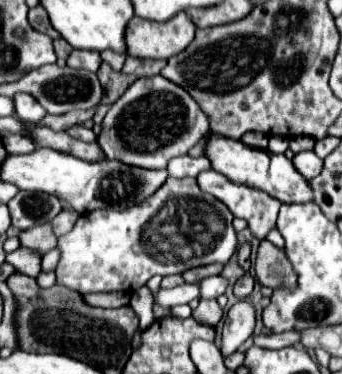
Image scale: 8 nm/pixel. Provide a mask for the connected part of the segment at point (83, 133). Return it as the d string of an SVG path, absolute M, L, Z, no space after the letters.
M75 124L75 126L67 128L67 132L69 132L71 136L75 136L77 140L83 140L83 142L95 142L95 140L97 140L95 134L93 134L93 130L87 128L87 126L81 126L81 124Z

